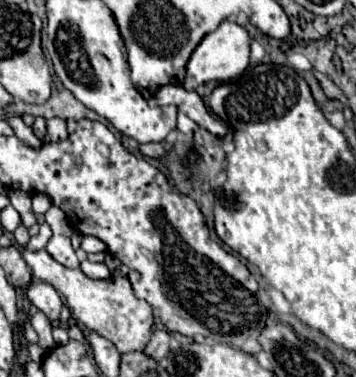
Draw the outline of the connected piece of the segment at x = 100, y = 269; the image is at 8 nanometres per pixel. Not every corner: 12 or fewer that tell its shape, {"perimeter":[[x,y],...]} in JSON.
{"perimeter":[[82,261],[82,269],[90,279],[108,279],[112,275],[106,263]]}

